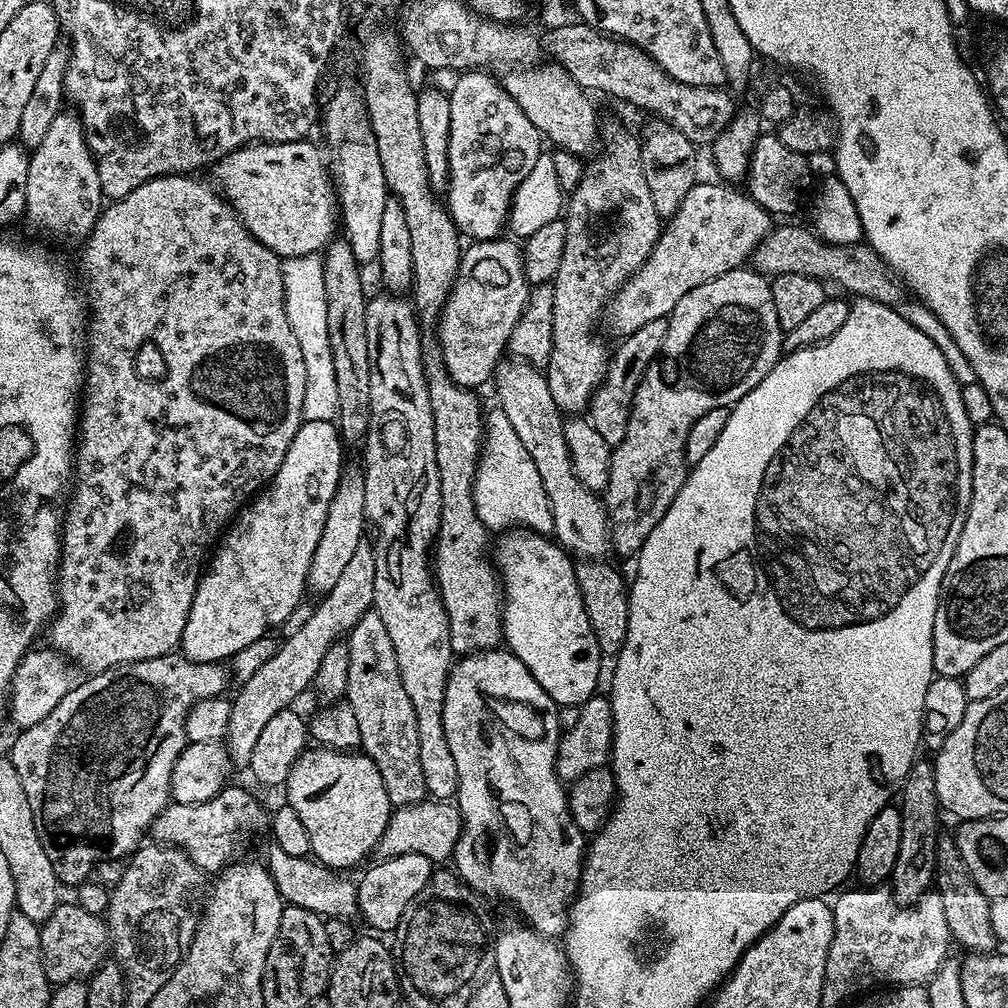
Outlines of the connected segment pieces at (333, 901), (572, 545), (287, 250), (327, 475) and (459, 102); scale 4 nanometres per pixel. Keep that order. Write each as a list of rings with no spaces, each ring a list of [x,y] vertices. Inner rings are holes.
[[[275,846],[269,847],[266,867],[280,891],[285,905],[293,904],[305,908],[325,918],[352,920],[360,911],[356,897],[356,884],[353,881],[339,880],[333,869],[308,856],[291,856],[286,850]]]
[[[504,358],[496,365],[494,373],[494,385],[496,392],[500,395],[498,407],[506,412],[514,426],[515,433],[520,441],[526,446],[526,451],[532,456],[534,465],[544,483],[549,506],[552,508],[554,539],[565,552],[576,558],[585,560],[599,560],[607,557],[610,552],[610,525],[608,523],[608,512],[604,508],[604,501],[597,493],[592,492],[578,478],[572,469],[570,450],[566,446],[564,437],[564,421],[559,406],[554,402],[554,394],[550,394],[548,377],[539,367],[526,364],[519,358]]]
[[[307,139],[295,140],[294,142],[286,142],[285,144],[245,144],[243,148],[234,150],[230,154],[226,154],[221,160],[216,161],[211,169],[211,179],[214,181],[215,187],[221,196],[228,201],[228,205],[240,215],[240,221],[247,226],[250,234],[254,234],[254,238],[258,238],[258,242],[262,242],[262,246],[266,246],[272,253],[281,258],[289,256],[310,256],[313,254],[323,253],[328,247],[328,243],[334,239],[338,232],[338,200],[334,195],[334,184],[330,179],[330,170],[326,165],[326,160],[320,157],[320,152],[314,145],[308,144]]]
[[[304,420],[301,423],[290,442],[290,450],[286,450],[286,458],[282,458],[282,466],[278,466],[263,491],[240,509],[238,518],[229,523],[203,569],[190,614],[186,618],[186,630],[182,630],[180,639],[182,655],[187,660],[195,664],[227,661],[252,642],[269,635],[274,630],[271,628],[291,618],[300,599],[306,596],[310,562],[314,558],[318,538],[322,536],[322,526],[326,524],[330,498],[334,496],[346,464],[344,451],[346,448],[340,438],[340,429],[333,421]]]
[[[469,70],[460,75],[458,78],[458,86],[454,86],[448,92],[448,101],[450,102],[450,138],[448,139],[448,187],[446,189],[446,207],[448,215],[452,217],[457,229],[469,241],[477,242],[481,240],[495,240],[501,235],[500,232],[510,220],[512,211],[512,199],[518,190],[518,186],[522,186],[522,182],[526,182],[526,174],[530,174],[530,170],[534,170],[534,162],[538,162],[538,158],[542,155],[542,137],[539,130],[534,126],[534,122],[530,122],[530,118],[526,118],[526,114],[522,114],[522,106],[518,106],[518,102],[508,93],[503,83],[499,79],[496,80],[484,70]]]

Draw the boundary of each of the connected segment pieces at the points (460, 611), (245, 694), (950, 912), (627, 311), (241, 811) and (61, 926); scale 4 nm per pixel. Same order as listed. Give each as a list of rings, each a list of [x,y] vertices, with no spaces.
[[[436,346],[425,347],[424,373],[430,394],[430,410],[434,414],[434,438],[436,439],[436,465],[442,486],[442,514],[440,529],[434,545],[434,583],[439,592],[450,622],[450,642],[456,654],[490,652],[501,647],[504,638],[504,613],[502,611],[502,585],[490,559],[490,532],[484,528],[474,510],[472,487],[476,477],[476,465],[481,456],[485,438],[485,413],[480,412],[480,400],[475,391],[458,386],[449,377],[448,371]]]
[[[361,542],[358,550],[354,550],[350,563],[342,569],[342,575],[338,577],[338,582],[334,582],[332,589],[319,597],[320,605],[305,618],[304,625],[301,628],[294,629],[289,634],[288,641],[285,639],[281,643],[277,653],[268,662],[263,663],[248,680],[239,685],[241,687],[240,693],[231,697],[232,709],[230,710],[230,724],[226,735],[228,759],[235,767],[237,764],[242,770],[248,768],[254,745],[258,742],[258,734],[262,734],[262,726],[266,726],[266,722],[270,722],[270,718],[274,718],[274,714],[278,714],[278,710],[293,707],[297,703],[295,700],[307,688],[309,691],[310,685],[315,681],[318,674],[318,666],[322,663],[326,650],[330,650],[330,646],[337,643],[341,638],[347,637],[353,626],[363,618],[365,612],[373,611],[375,565],[376,553],[373,545],[368,542]]]
[[[942,832],[935,846],[936,879],[934,886],[942,898],[942,906],[946,915],[947,926],[951,931],[953,941],[968,948],[967,951],[976,954],[993,953],[998,946],[993,927],[990,926],[989,897],[973,882],[969,868],[962,859],[955,837],[948,832]]]
[[[698,182],[693,186],[682,206],[663,225],[648,261],[608,301],[606,324],[608,320],[608,328],[616,338],[634,334],[646,322],[671,316],[674,306],[694,286],[747,265],[752,251],[770,235],[774,220],[766,209],[747,191],[739,192],[739,187],[719,183]]]
[[[226,786],[214,798],[197,804],[169,803],[152,823],[150,836],[153,841],[180,848],[201,873],[218,874],[233,863],[237,855],[236,843],[240,840],[240,828],[248,828],[260,816],[252,796],[244,788]]]
[[[61,902],[54,914],[40,925],[40,949],[44,955],[44,969],[53,985],[84,980],[91,977],[109,955],[108,925],[99,915],[88,913],[76,902]]]

